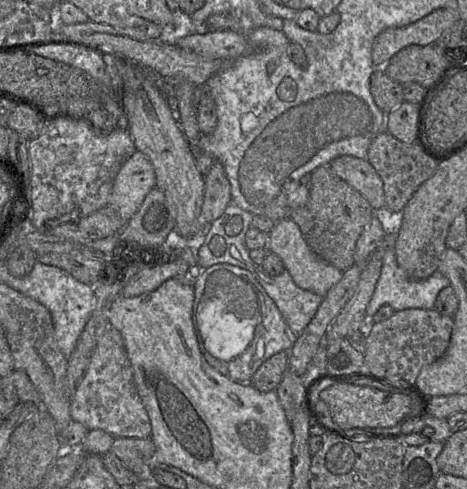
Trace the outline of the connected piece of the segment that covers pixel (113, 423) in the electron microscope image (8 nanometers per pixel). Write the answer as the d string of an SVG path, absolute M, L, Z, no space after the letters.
M109 326L98 340L89 365L75 387L70 415L89 430L101 429L116 437L150 438L151 423L137 392L123 338Z

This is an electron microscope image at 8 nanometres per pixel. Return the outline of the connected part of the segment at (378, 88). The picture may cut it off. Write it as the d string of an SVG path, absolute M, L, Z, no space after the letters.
M376 68L370 76L370 92L376 105L389 113L403 101L402 85L389 78L382 68Z

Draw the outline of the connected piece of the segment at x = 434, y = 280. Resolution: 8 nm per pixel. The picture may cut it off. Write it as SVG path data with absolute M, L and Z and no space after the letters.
M388 248L382 259L382 268L379 280L370 302L366 308L368 318L373 318L378 309L384 305L390 305L395 311L404 309L434 309L438 293L450 286L449 279L436 271L422 280L412 280L406 272L398 265L394 248Z

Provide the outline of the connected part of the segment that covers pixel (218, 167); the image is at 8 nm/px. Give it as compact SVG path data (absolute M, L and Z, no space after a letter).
M214 160L204 182L204 201L198 217L200 230L206 230L219 218L231 201L231 186L221 162Z

